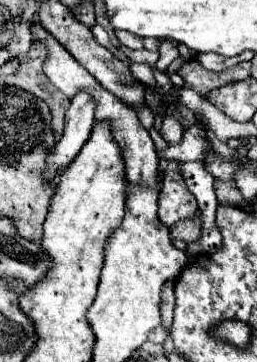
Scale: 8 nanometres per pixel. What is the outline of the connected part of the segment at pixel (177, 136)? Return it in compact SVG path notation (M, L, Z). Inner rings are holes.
M166 116L166 118L162 120L160 134L162 134L162 138L164 138L166 142L170 142L170 144L178 144L178 142L182 140L182 132L184 132L184 128L182 128L182 124L180 124L176 118Z

